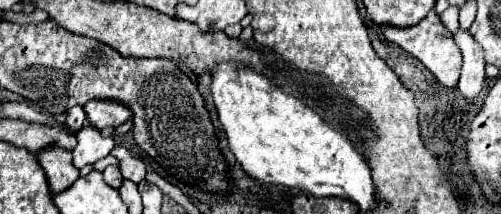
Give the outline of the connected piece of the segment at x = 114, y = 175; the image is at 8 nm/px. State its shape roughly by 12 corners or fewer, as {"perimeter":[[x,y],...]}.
{"perimeter":[[117,165],[103,171],[105,183],[119,189],[123,177]]}

